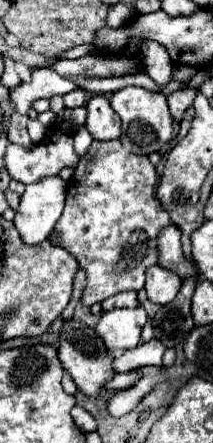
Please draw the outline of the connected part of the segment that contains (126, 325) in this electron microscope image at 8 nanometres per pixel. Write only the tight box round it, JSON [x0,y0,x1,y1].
[95,308,147,350]

